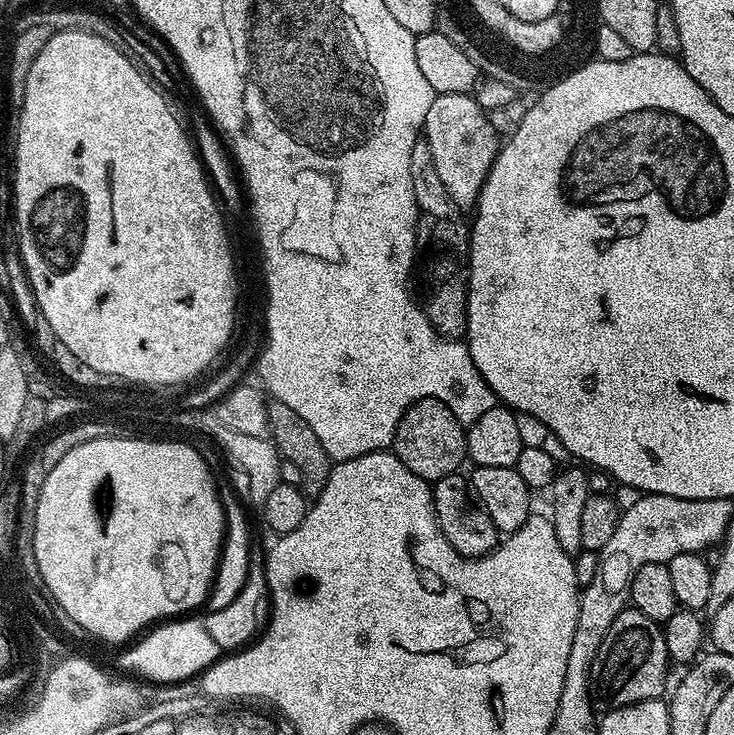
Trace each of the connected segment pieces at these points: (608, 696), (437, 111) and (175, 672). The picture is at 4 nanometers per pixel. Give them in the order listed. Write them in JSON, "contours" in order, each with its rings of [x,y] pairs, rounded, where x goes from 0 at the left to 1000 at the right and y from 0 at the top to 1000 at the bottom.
{"contours":[[[[851,826],[842,841],[837,841],[831,857],[826,857],[820,879],[815,879],[815,890],[804,912],[807,956],[819,970],[826,970],[864,955],[903,948],[910,909],[913,899],[903,853],[895,845],[880,841],[880,835],[866,827]]],[[[643,128],[590,129],[586,150],[580,154],[575,188],[586,199],[591,226],[608,252],[608,264],[613,264],[623,284],[642,284],[647,279],[684,200],[683,186],[676,184],[665,156]]],[[[240,841],[233,846],[219,848],[174,879],[181,882],[170,880],[168,883],[170,887],[158,898],[159,906],[165,909],[162,913],[178,917],[181,921],[192,920],[196,925],[208,925],[213,931],[234,931],[238,925],[256,925],[260,920],[271,921],[278,910],[287,909],[296,898],[301,897],[301,882],[296,873],[292,873],[278,852],[270,853],[267,860],[272,876],[260,876],[256,872],[256,849],[251,844],[255,842]]]]}

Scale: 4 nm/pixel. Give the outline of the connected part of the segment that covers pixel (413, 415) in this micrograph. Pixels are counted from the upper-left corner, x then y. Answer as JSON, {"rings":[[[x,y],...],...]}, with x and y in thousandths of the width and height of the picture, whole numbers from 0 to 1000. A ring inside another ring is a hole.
{"rings":[[[575,541],[564,547],[548,563],[540,581],[540,595],[534,597],[540,620],[564,645],[575,652],[593,656],[605,648],[614,648],[627,630],[634,630],[638,619],[638,595],[634,578],[619,569],[619,563],[597,541]]]}

